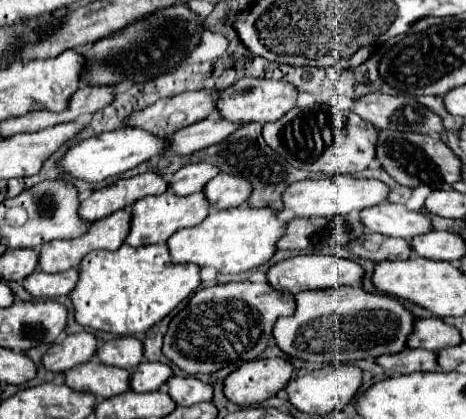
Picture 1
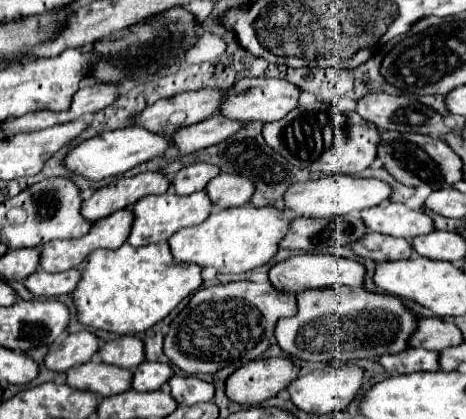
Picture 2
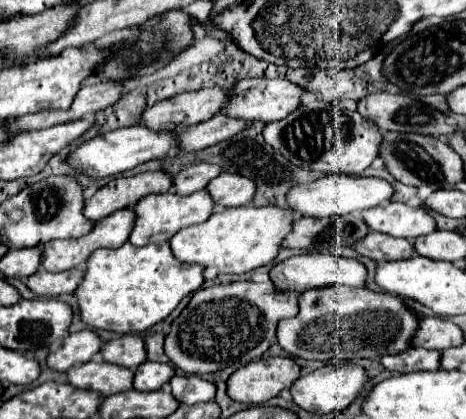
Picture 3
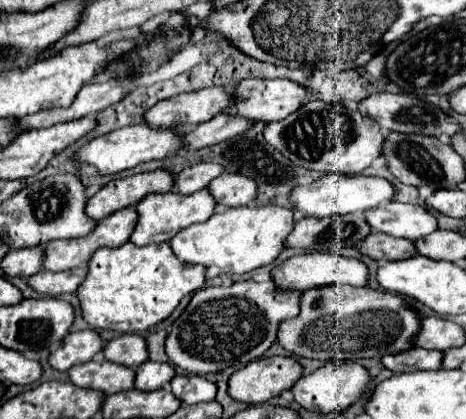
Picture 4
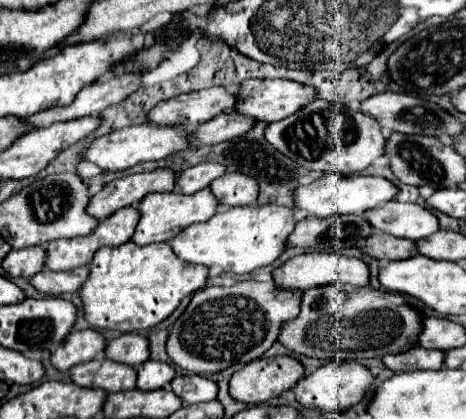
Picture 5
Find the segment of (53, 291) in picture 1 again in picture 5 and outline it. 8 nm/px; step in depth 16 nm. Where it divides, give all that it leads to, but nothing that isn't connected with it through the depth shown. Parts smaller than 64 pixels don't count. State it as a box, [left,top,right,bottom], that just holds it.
[30,266,88,296]

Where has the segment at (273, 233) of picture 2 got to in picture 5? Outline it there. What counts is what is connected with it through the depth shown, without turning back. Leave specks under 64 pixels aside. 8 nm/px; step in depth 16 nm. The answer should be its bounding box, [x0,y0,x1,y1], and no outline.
[172,204,294,274]

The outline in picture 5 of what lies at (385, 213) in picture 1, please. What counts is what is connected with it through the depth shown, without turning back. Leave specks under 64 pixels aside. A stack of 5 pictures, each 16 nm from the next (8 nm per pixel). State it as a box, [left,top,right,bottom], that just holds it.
[364,200,438,240]

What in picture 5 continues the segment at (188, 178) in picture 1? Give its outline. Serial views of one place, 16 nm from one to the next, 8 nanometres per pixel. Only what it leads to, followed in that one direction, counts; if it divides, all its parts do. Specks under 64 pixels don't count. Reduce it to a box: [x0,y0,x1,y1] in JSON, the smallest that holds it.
[176,162,226,194]

